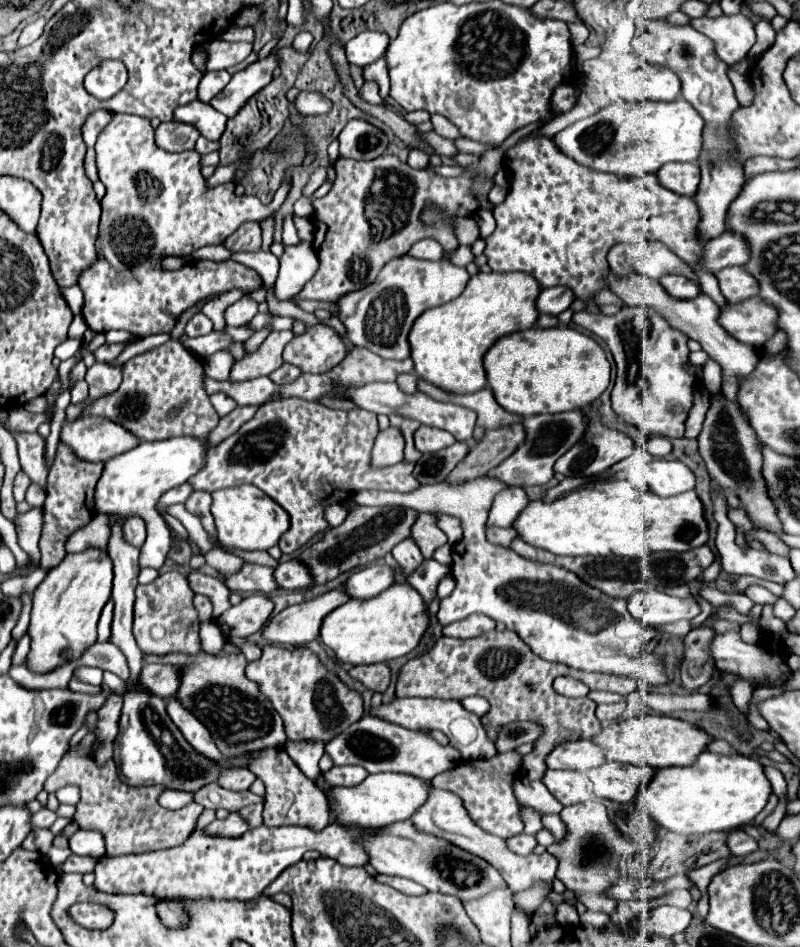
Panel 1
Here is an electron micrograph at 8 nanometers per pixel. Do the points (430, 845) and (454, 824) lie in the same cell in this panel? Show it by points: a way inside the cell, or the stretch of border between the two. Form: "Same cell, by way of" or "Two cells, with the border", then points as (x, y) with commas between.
Two cells, with the border (414, 823), (419, 831), (427, 832), (427, 835), (439, 836), (439, 839), (447, 840), (447, 843), (452, 843), (455, 847), (466, 851)

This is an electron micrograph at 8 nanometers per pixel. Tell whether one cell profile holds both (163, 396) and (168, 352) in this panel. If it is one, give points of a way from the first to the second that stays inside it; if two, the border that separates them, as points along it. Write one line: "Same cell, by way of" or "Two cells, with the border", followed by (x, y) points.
Same cell, by way of (160, 389), (171, 372)

